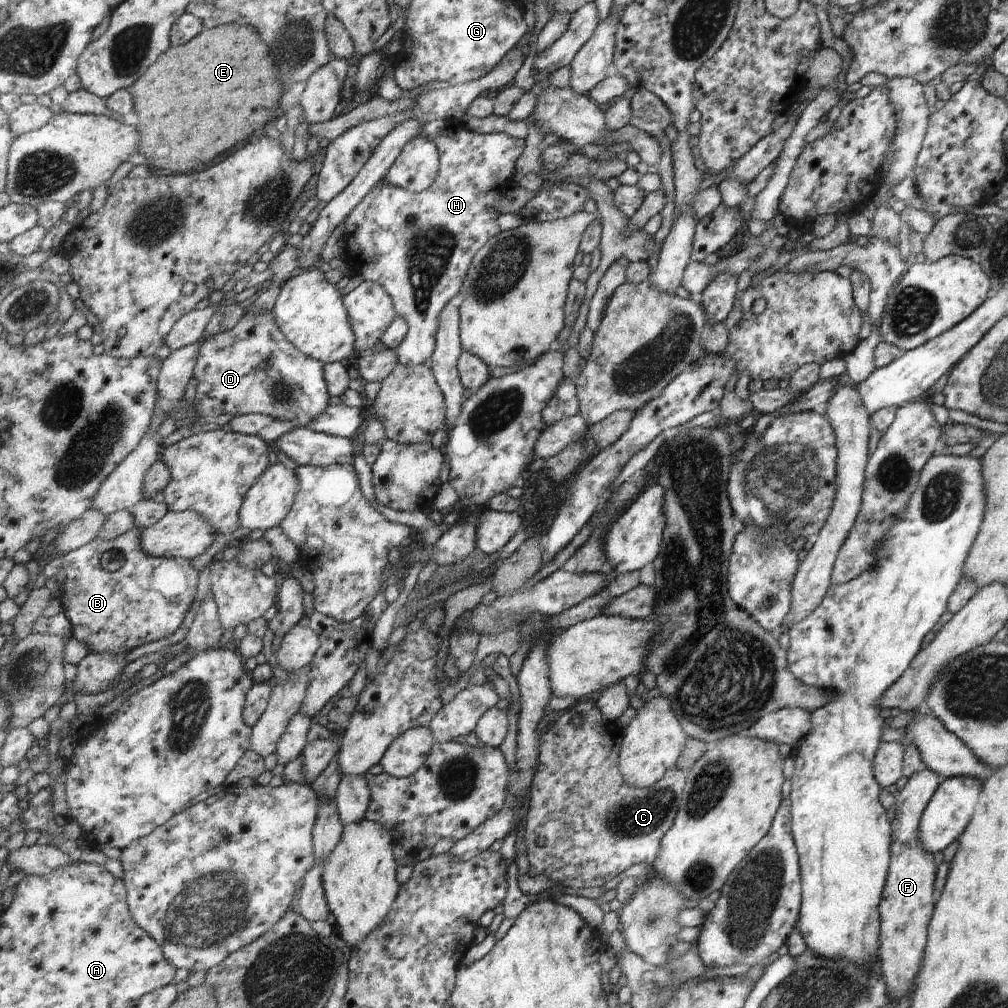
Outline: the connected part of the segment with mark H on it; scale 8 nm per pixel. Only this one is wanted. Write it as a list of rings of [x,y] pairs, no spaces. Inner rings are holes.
[[[439,119],[425,123],[422,128],[423,130],[417,137],[428,138],[430,141],[433,141],[440,150],[441,166],[440,174],[436,178],[436,183],[423,192],[414,193],[410,190],[402,189],[401,187],[391,184],[387,179],[381,180],[381,182],[377,183],[376,187],[369,192],[363,200],[361,200],[359,206],[345,219],[345,230],[342,235],[344,242],[347,245],[343,256],[344,262],[347,262],[348,260],[348,253],[358,254],[359,258],[363,259],[361,261],[359,272],[359,274],[363,276],[363,281],[373,281],[381,285],[392,296],[398,316],[403,317],[409,325],[405,340],[403,340],[395,350],[398,354],[398,362],[406,365],[423,364],[423,362],[427,362],[429,358],[432,358],[433,353],[436,351],[441,313],[444,311],[445,307],[449,306],[449,302],[461,292],[461,289],[464,287],[465,279],[468,278],[468,270],[472,267],[477,253],[487,244],[487,242],[489,242],[491,237],[497,236],[503,231],[497,224],[497,219],[502,215],[499,213],[499,210],[497,210],[497,206],[499,206],[499,202],[501,202],[501,198],[503,198],[504,191],[515,185],[515,182],[513,181],[513,176],[515,176],[513,167],[515,160],[521,158],[523,148],[525,148],[525,139],[517,139],[504,133],[479,134],[477,132],[471,132],[471,130],[467,130],[467,128],[463,126],[460,119]]]

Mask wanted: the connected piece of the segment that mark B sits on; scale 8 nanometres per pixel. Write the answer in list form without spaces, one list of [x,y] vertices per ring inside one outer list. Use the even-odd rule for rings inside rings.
[[[135,527],[118,539],[93,539],[84,547],[64,556],[60,569],[61,587],[58,595],[65,614],[72,622],[72,638],[85,643],[91,653],[113,653],[119,656],[163,638],[169,638],[177,632],[195,600],[199,571],[193,568],[191,560],[186,558],[167,558],[151,556],[142,547],[142,534],[145,529]],[[120,551],[124,565],[117,571],[107,572],[101,568],[101,556],[107,552]]]

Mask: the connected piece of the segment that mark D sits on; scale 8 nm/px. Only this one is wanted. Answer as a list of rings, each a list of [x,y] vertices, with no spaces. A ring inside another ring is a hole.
[[[247,311],[235,328],[206,338],[199,351],[194,378],[198,382],[193,402],[195,408],[201,416],[205,416],[206,420],[219,414],[237,416],[261,413],[293,421],[297,429],[308,427],[313,419],[323,415],[328,410],[329,398],[331,398],[328,382],[325,380],[324,362],[301,352],[285,336],[285,333],[281,332],[271,312],[257,316]],[[267,362],[272,362],[272,367],[268,371],[263,368],[263,364]]]

